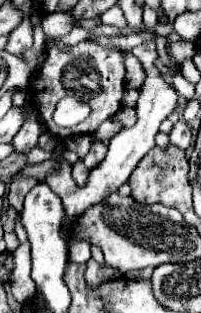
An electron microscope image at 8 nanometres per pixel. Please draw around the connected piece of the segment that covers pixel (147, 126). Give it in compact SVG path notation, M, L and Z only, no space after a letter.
M143 43L139 47L133 47L133 55L141 61L145 73L147 73L147 79L141 87L141 95L139 95L139 101L137 101L137 123L129 129L121 129L111 141L109 141L109 151L105 155L105 159L93 167L89 171L89 177L87 177L87 183L83 187L79 187L73 177L71 177L71 165L59 157L55 157L59 163L61 163L61 171L59 173L53 173L49 175L49 179L45 179L45 183L49 183L49 187L53 189L53 193L57 193L63 201L63 231L69 231L71 227L75 227L75 219L79 219L87 209L91 209L93 205L105 201L111 193L115 193L127 179L129 175L133 173L133 169L137 167L137 163L155 147L155 135L159 133L159 125L161 121L175 109L177 105L177 91L167 85L163 79L161 79L161 73L157 71L157 67L153 65L153 61L157 59L157 51L155 51L155 43Z

